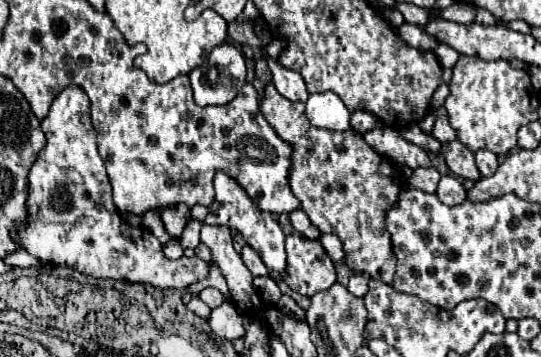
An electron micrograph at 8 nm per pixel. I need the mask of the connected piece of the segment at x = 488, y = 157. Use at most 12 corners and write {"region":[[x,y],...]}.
{"region":[[479,150],[481,176],[495,174],[499,162],[491,150]]}

